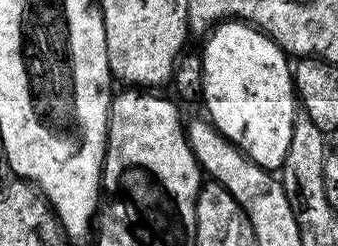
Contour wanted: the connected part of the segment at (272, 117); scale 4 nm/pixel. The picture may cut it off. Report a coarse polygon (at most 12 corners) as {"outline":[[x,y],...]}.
{"outline":[[231,20],[202,56],[209,121],[281,171],[296,117],[287,55]]}

